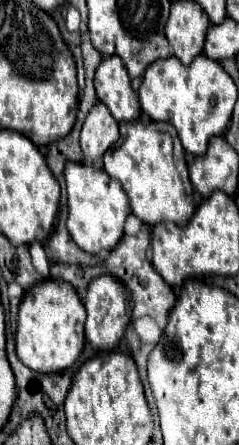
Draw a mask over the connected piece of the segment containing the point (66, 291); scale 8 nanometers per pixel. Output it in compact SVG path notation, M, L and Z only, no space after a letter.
M41 280L23 298L17 320L17 356L35 372L61 372L69 368L85 346L85 308L75 288L63 280Z

